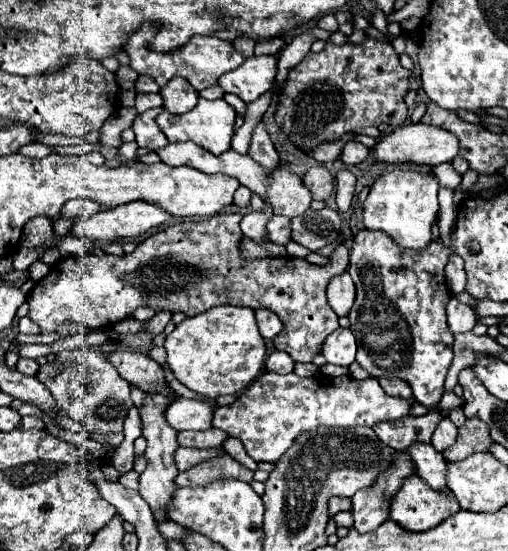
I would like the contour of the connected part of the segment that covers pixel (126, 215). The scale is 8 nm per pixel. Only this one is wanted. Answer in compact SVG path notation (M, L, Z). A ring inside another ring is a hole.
M137 200L117 208L101 210L95 216L81 220L73 226L73 234L79 238L89 238L93 242L111 242L119 238L137 238L151 228L157 228L171 220L173 216L161 206Z

